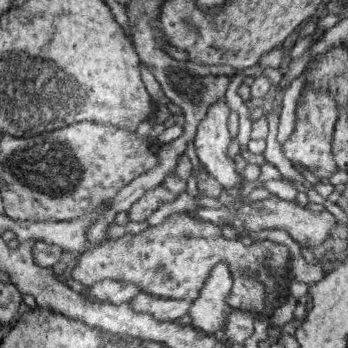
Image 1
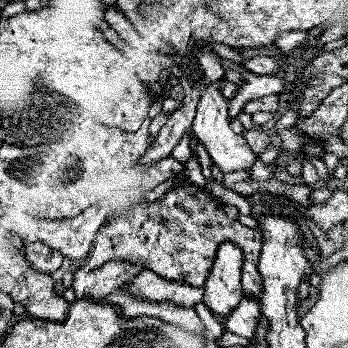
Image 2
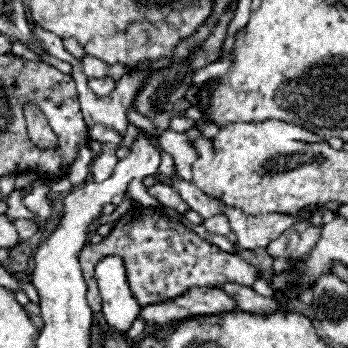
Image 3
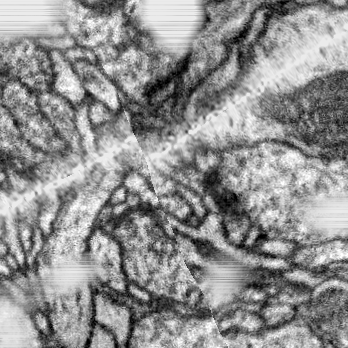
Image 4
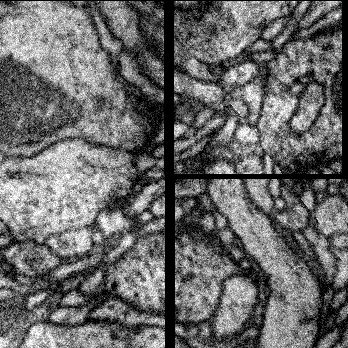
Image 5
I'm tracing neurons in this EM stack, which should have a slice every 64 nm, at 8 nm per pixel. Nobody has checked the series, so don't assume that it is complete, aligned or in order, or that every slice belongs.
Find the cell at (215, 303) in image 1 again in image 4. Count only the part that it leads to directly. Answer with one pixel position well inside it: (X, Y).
(104, 253)

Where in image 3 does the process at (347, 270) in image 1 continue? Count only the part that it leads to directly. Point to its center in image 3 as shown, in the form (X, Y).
(9, 332)

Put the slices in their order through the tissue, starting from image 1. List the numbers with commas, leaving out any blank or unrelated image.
1, 2, 3, 5, 4

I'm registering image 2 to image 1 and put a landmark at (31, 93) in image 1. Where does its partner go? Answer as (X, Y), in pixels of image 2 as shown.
(26, 104)

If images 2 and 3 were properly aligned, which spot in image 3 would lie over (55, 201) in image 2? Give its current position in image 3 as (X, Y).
(278, 196)

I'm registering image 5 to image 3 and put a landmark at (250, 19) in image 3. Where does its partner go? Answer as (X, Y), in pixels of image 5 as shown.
(102, 26)

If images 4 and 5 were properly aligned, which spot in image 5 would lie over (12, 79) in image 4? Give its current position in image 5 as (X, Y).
(316, 76)

